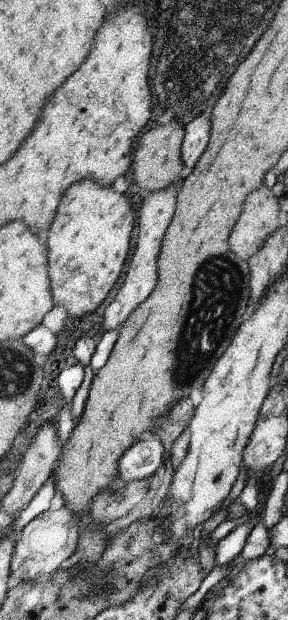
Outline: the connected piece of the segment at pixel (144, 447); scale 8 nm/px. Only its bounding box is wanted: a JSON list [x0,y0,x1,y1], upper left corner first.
[117,438,163,482]

